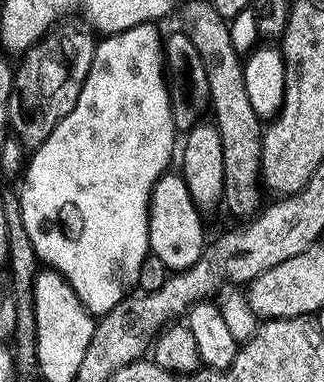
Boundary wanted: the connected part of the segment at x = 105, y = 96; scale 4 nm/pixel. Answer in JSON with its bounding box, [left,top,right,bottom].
[20,24,176,315]

